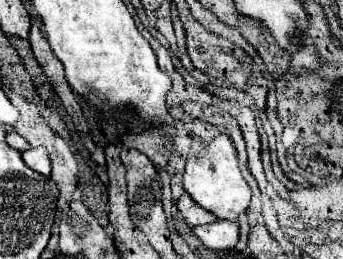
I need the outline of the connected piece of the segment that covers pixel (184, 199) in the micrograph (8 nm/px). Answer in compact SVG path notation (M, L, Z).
M181 194L181 198L177 200L177 208L181 212L181 216L185 218L185 222L193 228L197 224L209 224L209 222L215 222L217 218L211 214L211 212L205 212L203 208L195 206L195 202L191 200L189 194Z

